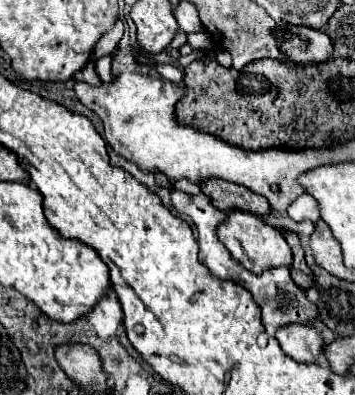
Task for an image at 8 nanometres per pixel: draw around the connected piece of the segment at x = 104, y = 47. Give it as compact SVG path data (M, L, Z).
M116 22L114 28L108 30L108 32L98 40L98 44L94 46L94 54L92 54L92 58L96 60L96 58L100 58L100 56L108 56L108 54L112 54L114 48L118 46L122 34L124 34L124 26L122 26L122 22Z

